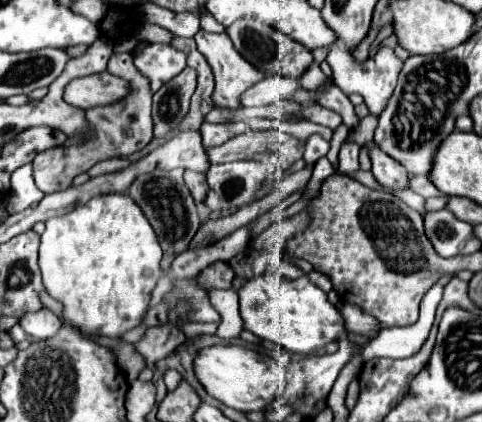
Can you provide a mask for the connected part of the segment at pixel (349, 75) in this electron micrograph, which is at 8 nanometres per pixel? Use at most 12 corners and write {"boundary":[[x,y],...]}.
{"boundary":[[337,43],[327,63],[345,95],[379,115],[403,61],[381,47],[359,63]]}

